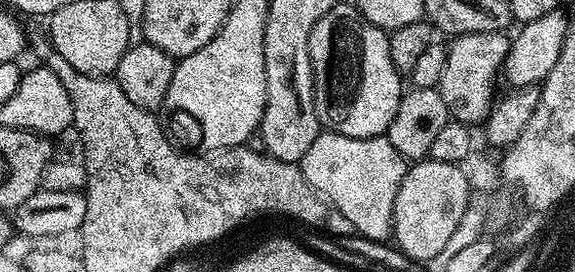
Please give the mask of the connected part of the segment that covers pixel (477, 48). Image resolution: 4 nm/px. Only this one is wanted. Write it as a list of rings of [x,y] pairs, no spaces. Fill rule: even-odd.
[[[484,32],[483,34],[463,34],[448,41],[445,49],[443,74],[437,83],[450,117],[470,126],[484,125],[495,105],[493,91],[497,88],[497,76],[502,75],[503,65],[511,40],[505,32]]]

